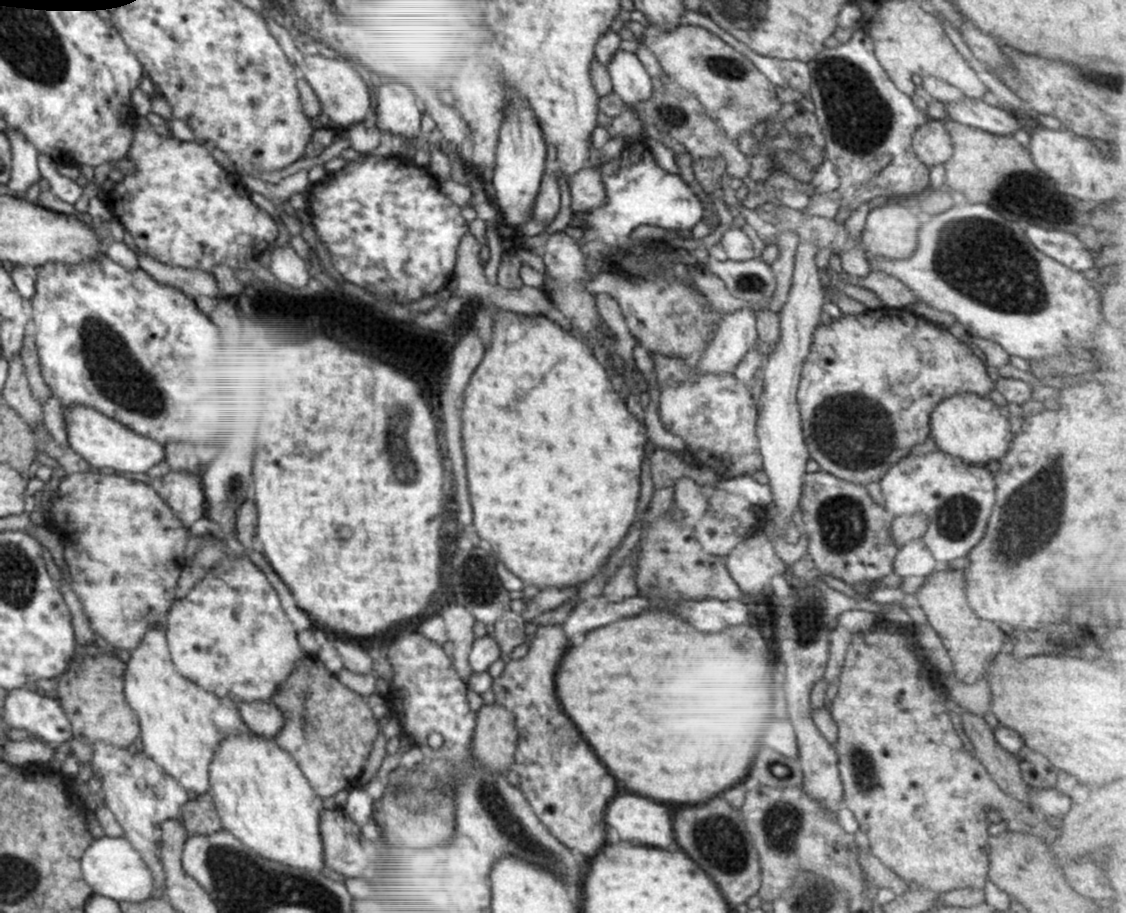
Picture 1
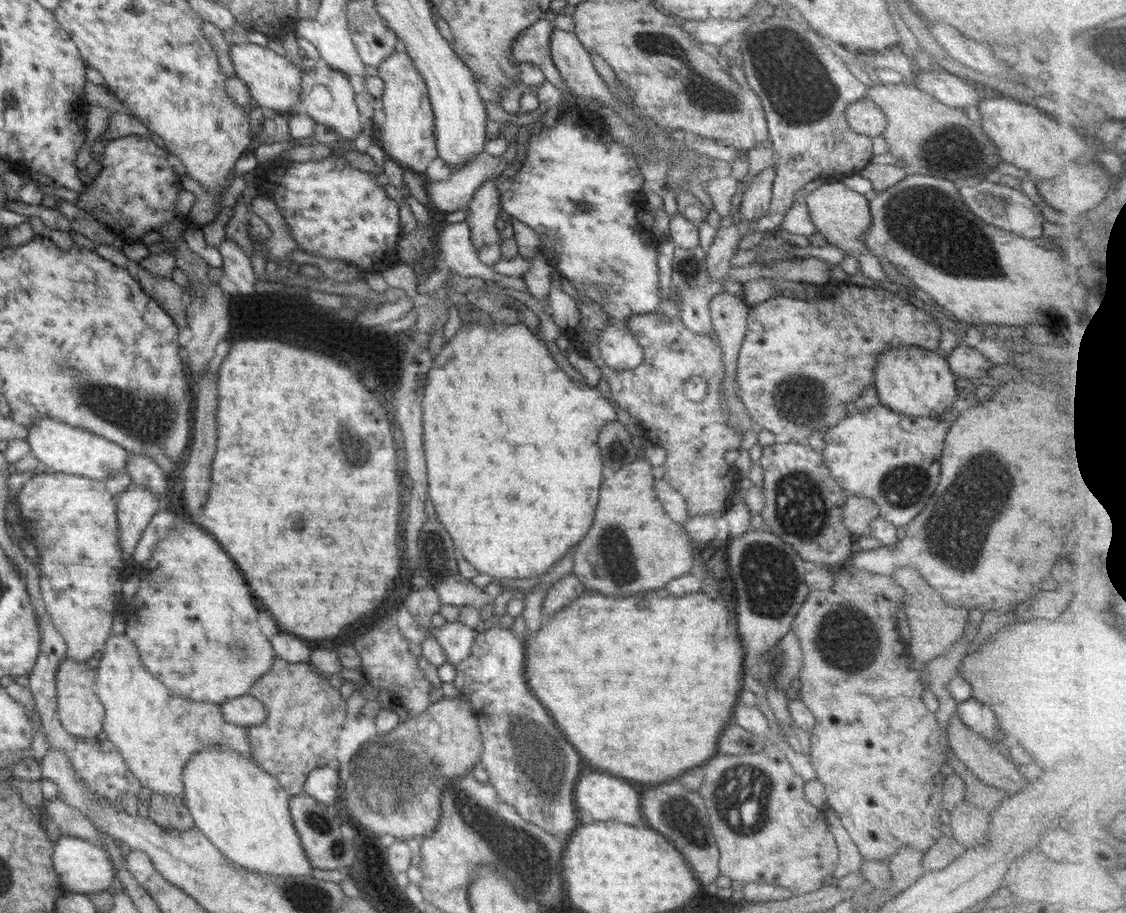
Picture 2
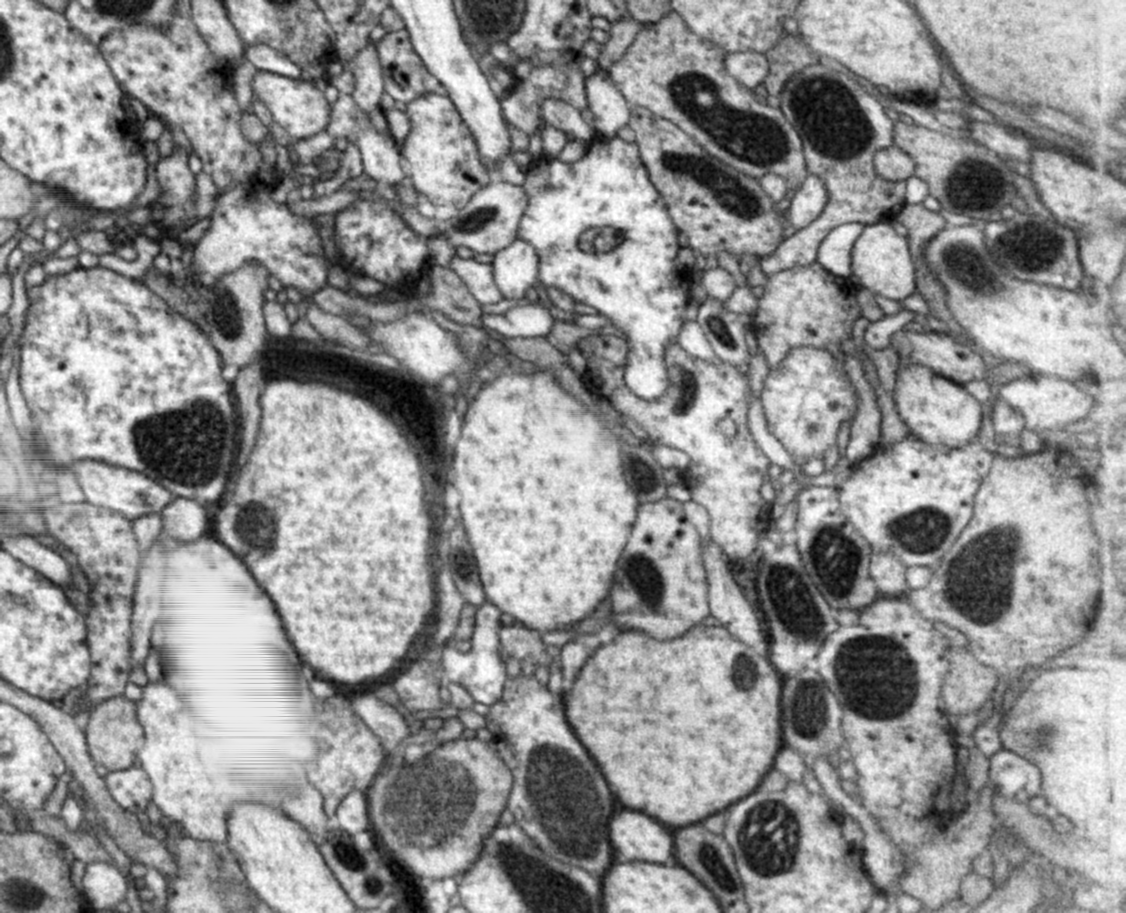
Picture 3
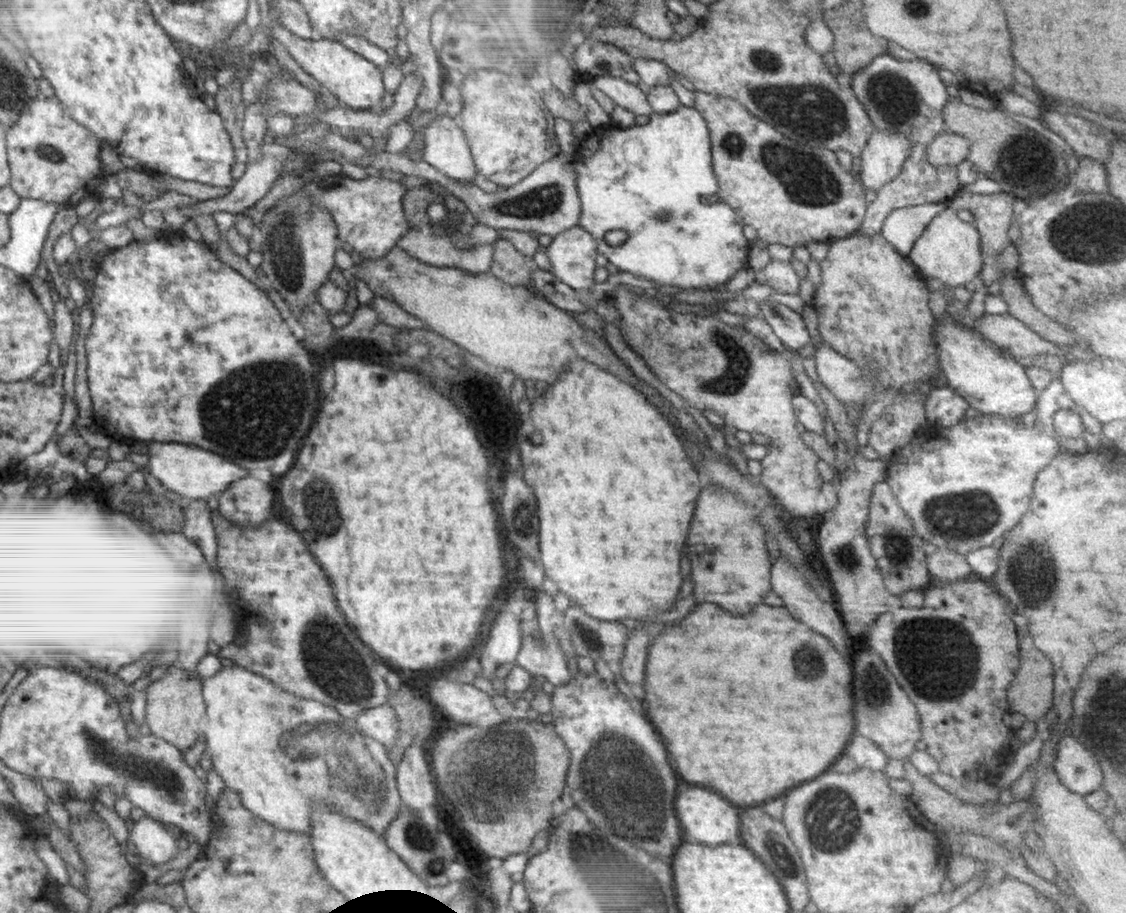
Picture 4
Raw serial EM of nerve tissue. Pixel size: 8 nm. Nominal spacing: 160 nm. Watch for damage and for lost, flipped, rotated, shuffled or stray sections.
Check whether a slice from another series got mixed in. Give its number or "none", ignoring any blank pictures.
none

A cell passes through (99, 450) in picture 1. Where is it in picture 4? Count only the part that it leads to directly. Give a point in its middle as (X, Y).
(195, 472)

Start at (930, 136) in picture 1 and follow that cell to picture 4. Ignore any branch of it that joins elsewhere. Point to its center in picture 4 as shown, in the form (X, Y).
(947, 149)

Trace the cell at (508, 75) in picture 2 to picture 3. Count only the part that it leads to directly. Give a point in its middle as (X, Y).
(557, 23)

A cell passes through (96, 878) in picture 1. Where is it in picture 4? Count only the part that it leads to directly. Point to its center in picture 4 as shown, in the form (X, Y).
(154, 842)

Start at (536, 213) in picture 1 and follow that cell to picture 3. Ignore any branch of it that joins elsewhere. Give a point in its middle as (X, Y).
(516, 268)

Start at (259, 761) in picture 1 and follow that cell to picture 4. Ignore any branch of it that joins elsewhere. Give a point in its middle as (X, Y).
(352, 857)

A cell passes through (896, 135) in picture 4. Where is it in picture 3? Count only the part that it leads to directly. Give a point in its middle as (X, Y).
(809, 201)

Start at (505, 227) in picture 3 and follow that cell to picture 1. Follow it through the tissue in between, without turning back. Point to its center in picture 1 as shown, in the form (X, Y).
(588, 193)

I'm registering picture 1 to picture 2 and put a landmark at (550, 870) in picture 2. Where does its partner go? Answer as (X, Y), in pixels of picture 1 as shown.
(585, 894)

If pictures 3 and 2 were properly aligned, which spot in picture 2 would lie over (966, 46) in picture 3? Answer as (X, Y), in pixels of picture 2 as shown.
(929, 6)

